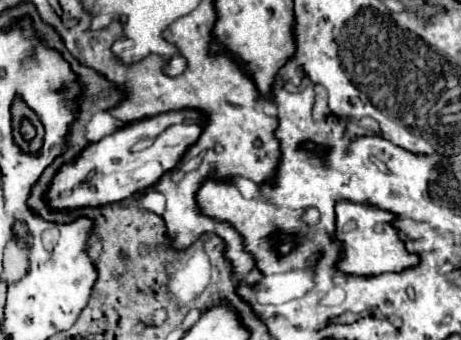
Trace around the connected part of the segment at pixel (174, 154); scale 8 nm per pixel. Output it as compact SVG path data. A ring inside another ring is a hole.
M195 110L167 112L119 128L117 132L89 144L83 152L63 164L47 188L47 204L55 212L77 208L99 208L121 202L149 186L165 172L173 170L181 154L199 138L203 116Z

